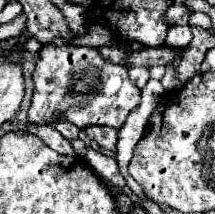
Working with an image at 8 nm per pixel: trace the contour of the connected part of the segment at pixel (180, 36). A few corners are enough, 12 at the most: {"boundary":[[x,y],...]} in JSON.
{"boundary":[[171,25],[167,45],[187,47],[193,35],[189,27]]}

